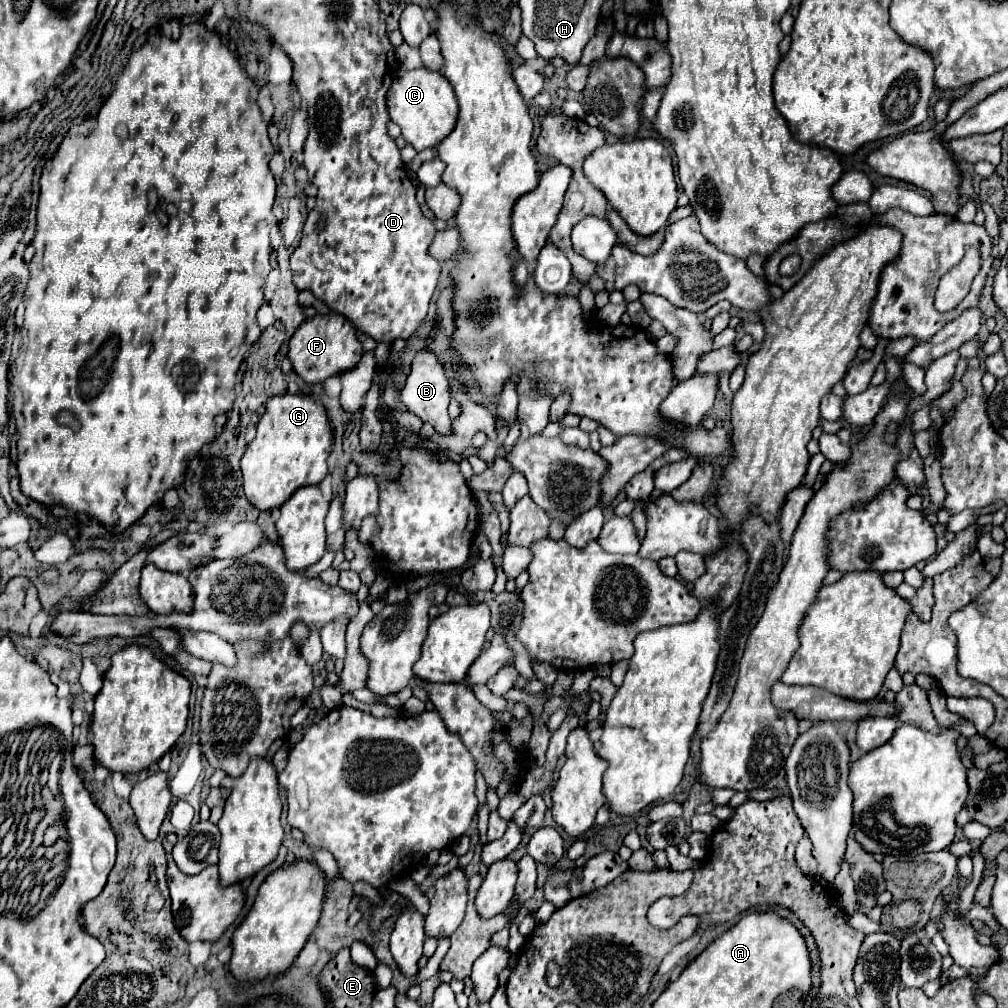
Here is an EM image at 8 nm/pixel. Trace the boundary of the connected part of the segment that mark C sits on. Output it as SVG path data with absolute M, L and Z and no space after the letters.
M426 66L400 74L386 94L386 104L392 122L402 128L404 140L418 152L440 144L452 132L458 118L458 98L452 84L440 72L428 70Z

